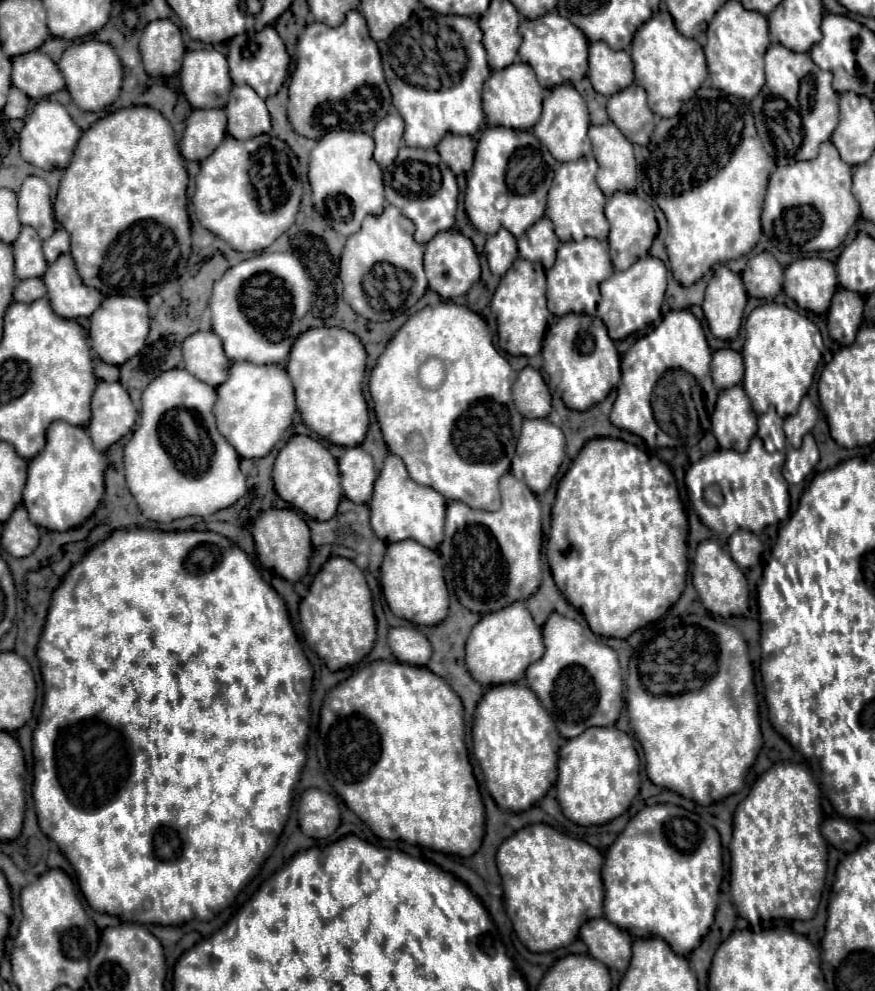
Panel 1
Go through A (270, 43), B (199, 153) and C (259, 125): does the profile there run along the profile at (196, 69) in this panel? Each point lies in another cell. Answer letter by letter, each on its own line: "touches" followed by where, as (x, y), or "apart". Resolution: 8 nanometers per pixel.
A: touches (229, 70)
B: touches (208, 109)
C: touches (227, 96)

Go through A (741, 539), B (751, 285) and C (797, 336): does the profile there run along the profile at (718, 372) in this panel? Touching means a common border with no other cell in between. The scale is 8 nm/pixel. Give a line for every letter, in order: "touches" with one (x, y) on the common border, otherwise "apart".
A: apart
B: apart
C: touches (743, 366)

